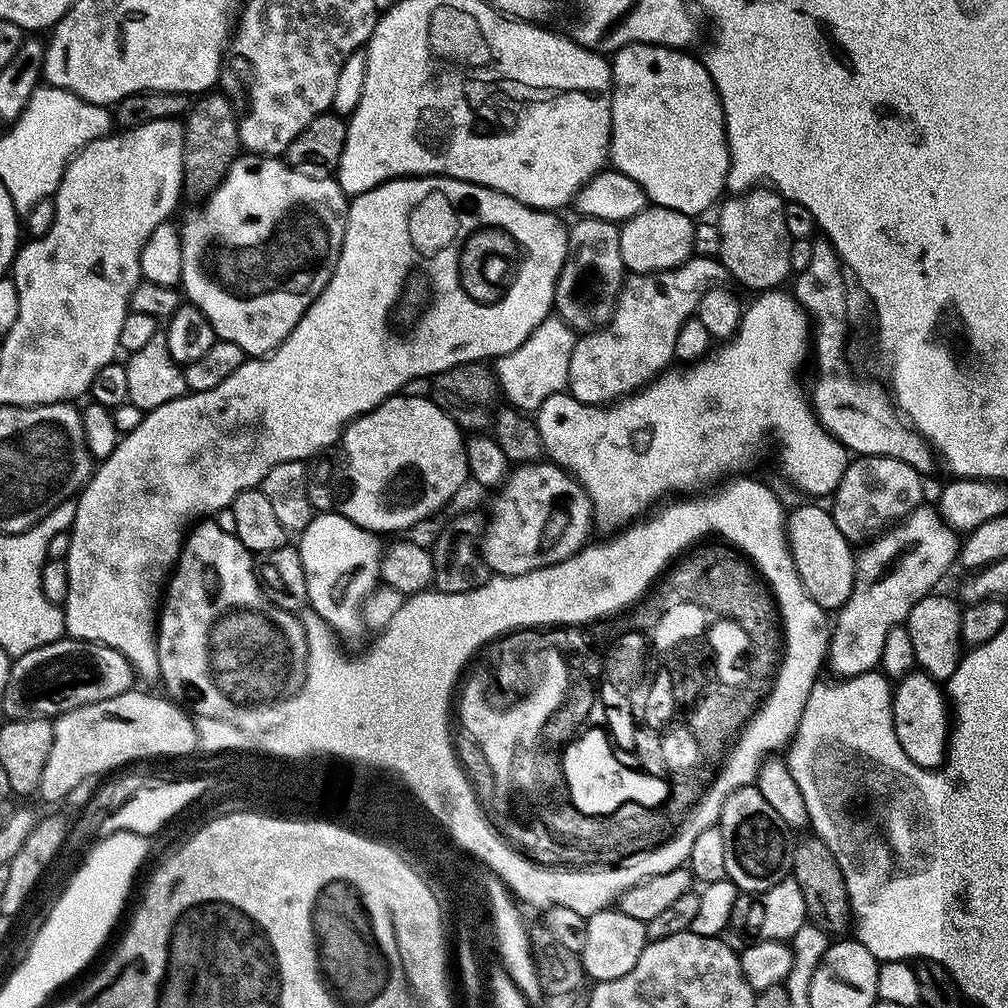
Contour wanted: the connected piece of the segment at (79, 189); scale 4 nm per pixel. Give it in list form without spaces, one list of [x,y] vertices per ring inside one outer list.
[[[179,119],[171,120],[151,120],[137,128],[117,131],[115,134],[101,136],[99,140],[91,140],[86,147],[81,148],[75,156],[68,162],[68,169],[62,174],[60,184],[56,187],[54,197],[54,214],[82,214],[82,224],[86,228],[90,228],[94,234],[100,234],[100,242],[102,242],[102,258],[108,260],[106,266],[110,268],[120,268],[122,274],[140,274],[140,252],[146,246],[146,242],[150,238],[150,234],[159,226],[169,219],[168,215],[176,208],[176,203],[182,197],[182,189],[184,187],[184,125]]]

